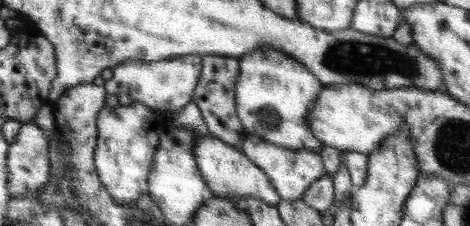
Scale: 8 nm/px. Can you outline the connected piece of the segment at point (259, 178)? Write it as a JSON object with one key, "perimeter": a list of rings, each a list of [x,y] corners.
{"perimeter":[[[202,136],[194,139],[193,149],[200,176],[210,186],[212,195],[222,197],[258,196],[262,201],[268,202],[268,205],[277,206],[280,203],[281,198],[267,177],[267,173],[259,169],[246,155],[237,151],[234,145],[231,146],[218,138]]]}

